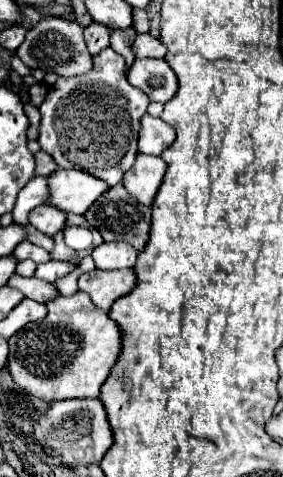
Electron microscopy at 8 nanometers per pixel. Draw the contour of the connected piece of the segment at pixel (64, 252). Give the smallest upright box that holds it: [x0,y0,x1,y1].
[50,232,80,262]

